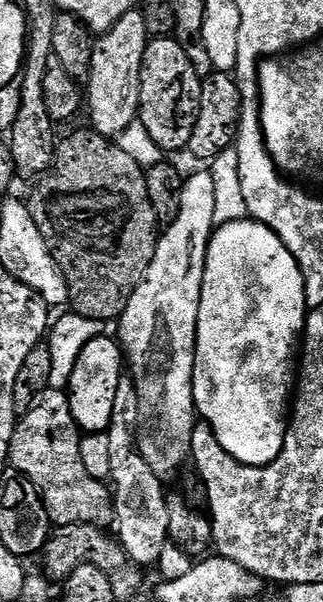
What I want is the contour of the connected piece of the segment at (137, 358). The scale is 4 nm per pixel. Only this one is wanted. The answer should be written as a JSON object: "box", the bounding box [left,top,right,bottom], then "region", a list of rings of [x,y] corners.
{"box":[117,171,217,474],"region":[[[210,171],[195,172],[186,177],[183,182],[183,189],[180,192],[180,212],[176,221],[162,229],[159,245],[153,254],[153,262],[149,262],[149,270],[145,270],[143,280],[133,290],[129,302],[125,306],[122,316],[117,321],[119,333],[117,339],[122,347],[126,367],[130,372],[130,380],[137,386],[137,398],[139,399],[139,418],[137,421],[137,447],[139,452],[153,466],[153,470],[160,474],[171,472],[178,466],[179,460],[188,459],[191,456],[191,439],[193,430],[197,423],[195,410],[195,399],[193,398],[193,366],[195,365],[195,339],[197,338],[197,314],[201,310],[201,290],[203,289],[203,275],[205,274],[205,262],[207,261],[207,247],[211,241],[211,234],[217,227],[215,219],[215,203],[217,202],[217,186],[214,185],[214,178]]]}

